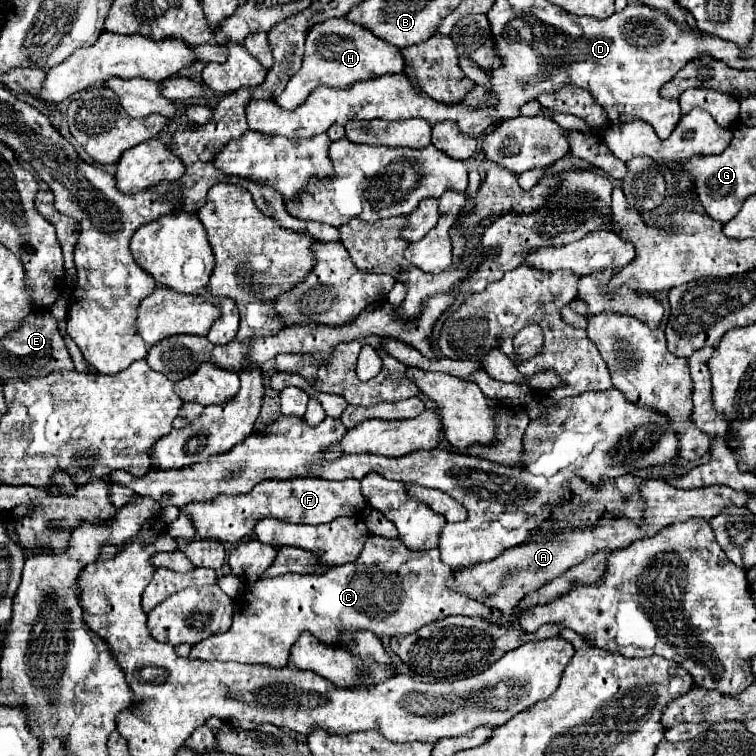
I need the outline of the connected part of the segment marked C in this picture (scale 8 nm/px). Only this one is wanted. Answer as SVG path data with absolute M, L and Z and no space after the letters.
M370 535L364 543L362 553L356 561L344 563L340 567L330 567L324 575L296 575L286 573L282 577L260 579L250 589L244 591L242 599L236 605L232 627L226 633L216 633L206 641L200 641L192 647L190 659L202 661L238 661L238 663L260 663L270 667L284 667L288 663L290 647L300 637L300 633L308 631L316 635L324 645L336 645L338 633L344 631L372 631L378 637L392 637L414 633L426 623L450 617L450 615L466 615L466 617L482 617L482 619L498 619L496 611L474 601L470 597L462 597L450 591L444 583L452 577L452 567L440 561L438 549L428 551L410 551L400 539L386 539L378 535Z

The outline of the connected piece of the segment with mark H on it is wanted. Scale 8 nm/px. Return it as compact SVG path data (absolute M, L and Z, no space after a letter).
M344 17L334 21L324 21L322 25L314 25L306 35L306 51L300 71L288 81L284 93L276 97L276 103L282 109L296 109L300 107L312 89L326 85L326 87L346 87L356 81L374 79L386 73L402 73L404 61L398 47L382 41L368 29L346 21Z

